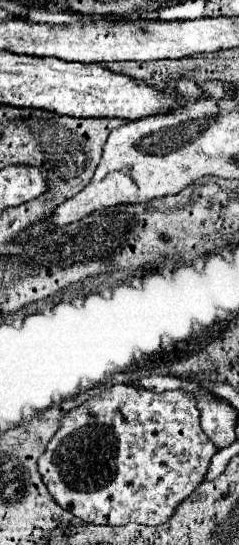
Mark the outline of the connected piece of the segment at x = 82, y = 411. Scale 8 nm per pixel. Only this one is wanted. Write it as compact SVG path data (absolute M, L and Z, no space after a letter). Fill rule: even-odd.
M129 385L105 387L99 395L71 409L39 457L43 483L55 503L93 525L163 525L177 507L201 485L211 457L217 453L215 443L201 429L197 397L183 389L153 393Z

